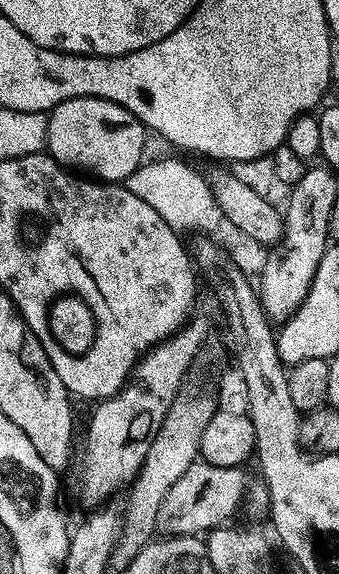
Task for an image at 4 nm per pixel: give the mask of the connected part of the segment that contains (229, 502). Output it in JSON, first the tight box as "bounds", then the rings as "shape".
{"bounds":[157,461,249,536],"shape":[[[196,461],[185,469],[182,477],[177,477],[173,489],[165,496],[161,509],[157,513],[157,528],[164,536],[173,535],[198,535],[211,531],[214,528],[230,524],[235,515],[235,510],[242,508],[245,503],[245,496],[249,490],[246,470],[243,467],[218,467],[212,463]]]}

